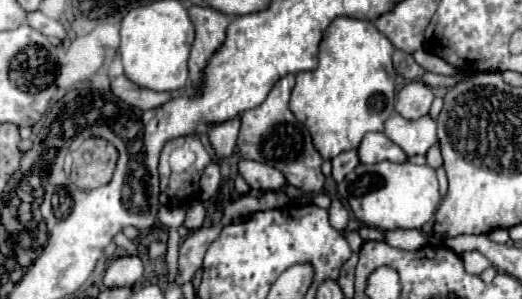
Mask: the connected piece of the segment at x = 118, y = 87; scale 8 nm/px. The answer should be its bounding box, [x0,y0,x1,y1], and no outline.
[111,76,171,110]

